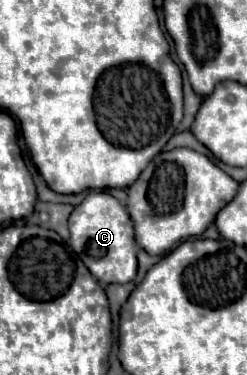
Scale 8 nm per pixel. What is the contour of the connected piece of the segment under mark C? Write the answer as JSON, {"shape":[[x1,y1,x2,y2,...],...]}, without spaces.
{"shape":[[90,192,70,214,70,248,80,256,98,282,128,284,136,278,136,240,134,226,126,208,108,192]]}

